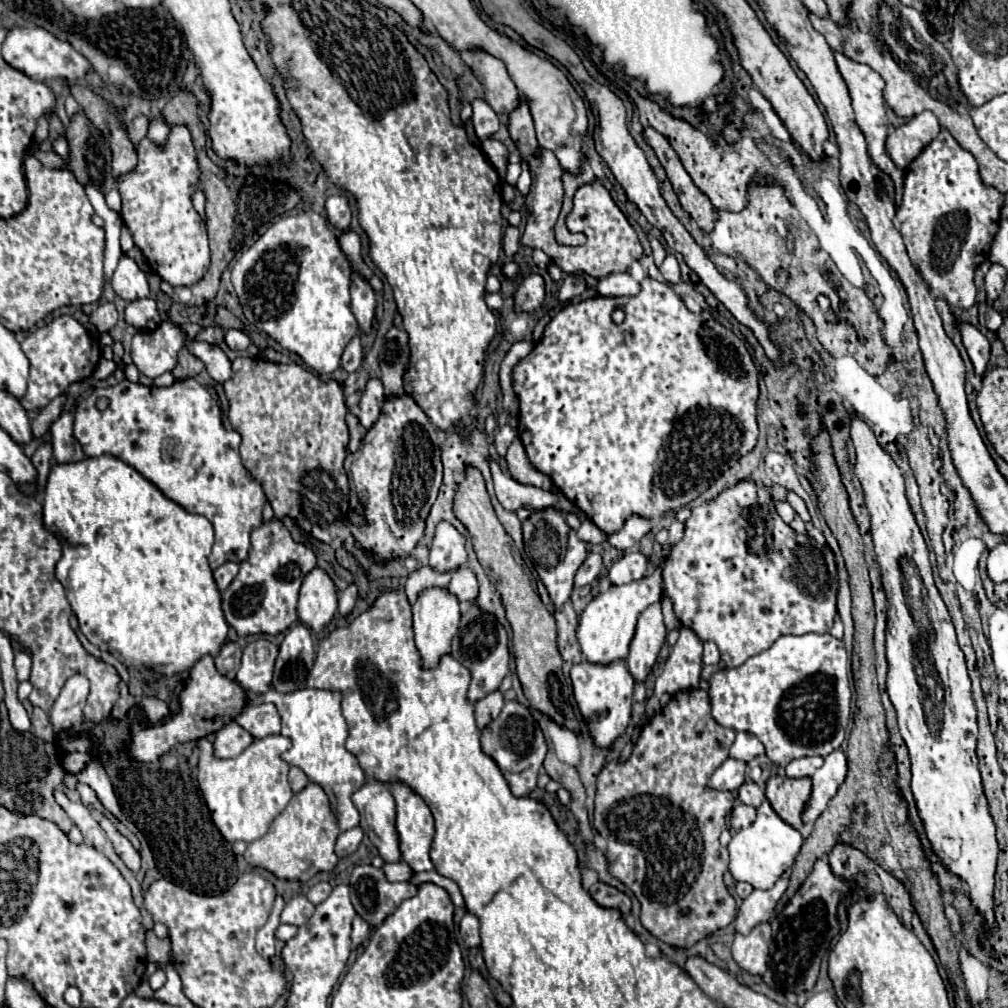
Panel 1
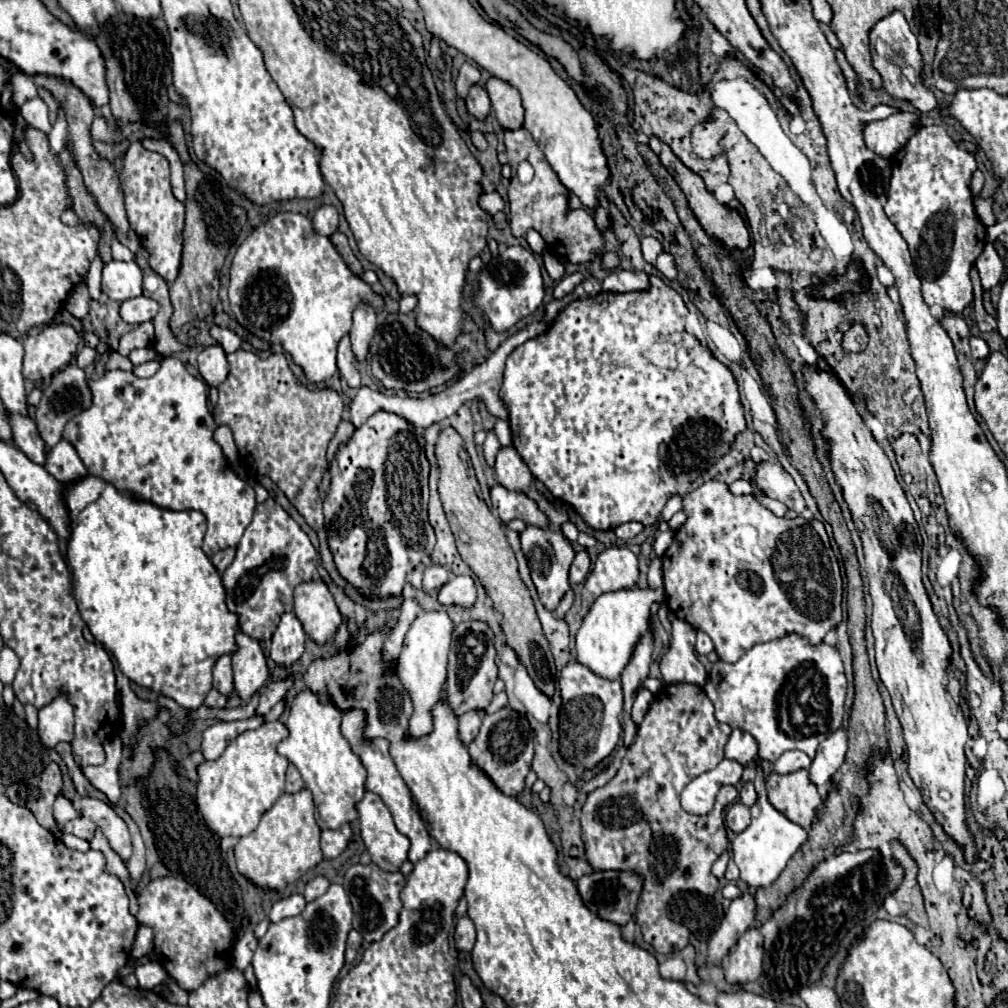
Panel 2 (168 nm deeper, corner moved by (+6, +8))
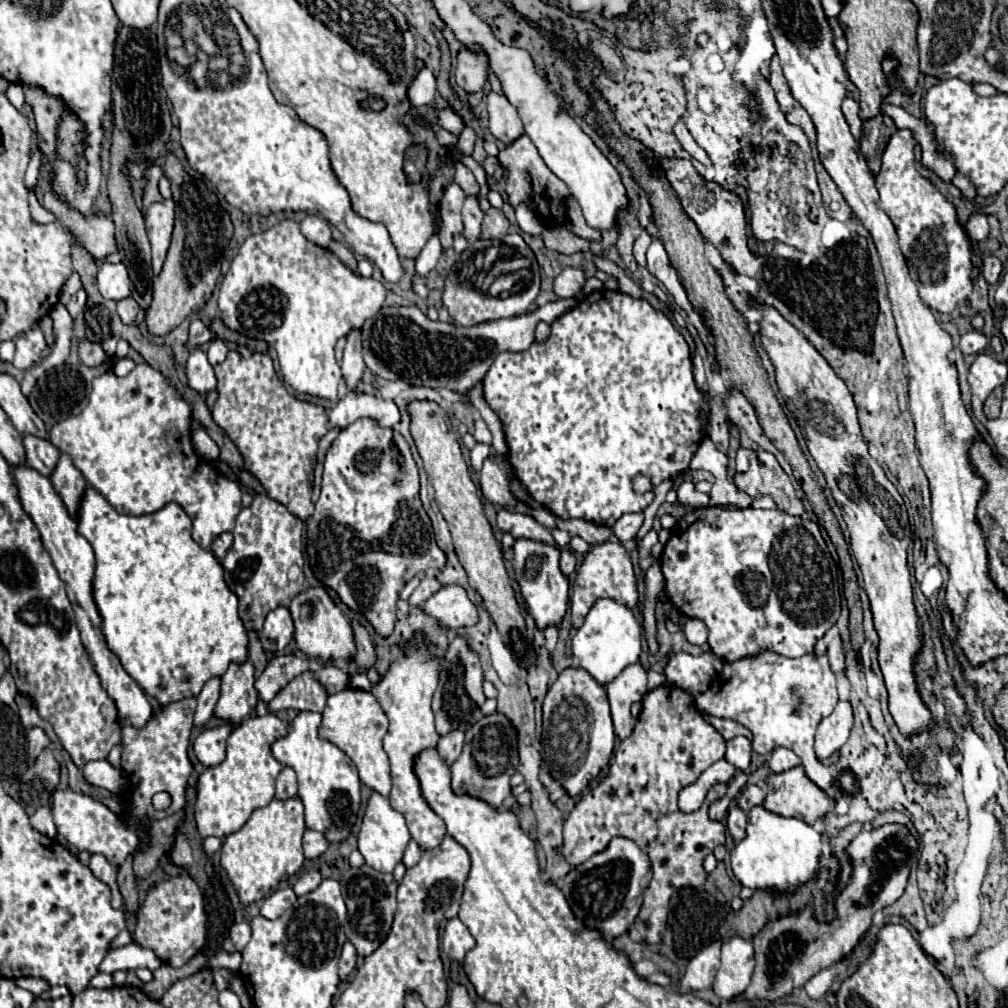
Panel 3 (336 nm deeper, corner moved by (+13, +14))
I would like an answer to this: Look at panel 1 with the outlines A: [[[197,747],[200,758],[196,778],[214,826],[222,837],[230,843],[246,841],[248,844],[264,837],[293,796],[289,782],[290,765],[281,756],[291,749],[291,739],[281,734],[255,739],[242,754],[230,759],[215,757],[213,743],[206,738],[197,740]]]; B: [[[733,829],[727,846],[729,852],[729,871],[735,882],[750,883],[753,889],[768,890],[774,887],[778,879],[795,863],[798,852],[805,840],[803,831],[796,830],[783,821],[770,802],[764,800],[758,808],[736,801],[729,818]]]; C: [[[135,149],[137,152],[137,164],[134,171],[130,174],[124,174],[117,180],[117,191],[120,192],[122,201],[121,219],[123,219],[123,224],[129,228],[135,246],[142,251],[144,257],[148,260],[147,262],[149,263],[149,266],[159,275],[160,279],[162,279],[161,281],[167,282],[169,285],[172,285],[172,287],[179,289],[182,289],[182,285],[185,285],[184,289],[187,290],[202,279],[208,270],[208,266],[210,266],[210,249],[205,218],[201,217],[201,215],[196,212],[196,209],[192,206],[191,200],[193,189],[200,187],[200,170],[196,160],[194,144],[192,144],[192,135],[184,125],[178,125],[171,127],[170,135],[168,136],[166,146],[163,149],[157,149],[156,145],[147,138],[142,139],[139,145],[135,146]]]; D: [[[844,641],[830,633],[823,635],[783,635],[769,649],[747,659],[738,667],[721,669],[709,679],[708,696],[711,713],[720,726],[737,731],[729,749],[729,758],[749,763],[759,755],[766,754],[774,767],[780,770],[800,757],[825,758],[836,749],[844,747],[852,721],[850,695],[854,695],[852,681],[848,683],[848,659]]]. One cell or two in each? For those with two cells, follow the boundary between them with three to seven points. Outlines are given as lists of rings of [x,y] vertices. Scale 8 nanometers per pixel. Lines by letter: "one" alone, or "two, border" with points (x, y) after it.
A: one
B: two, border (757, 808), (753, 821), (748, 826), (734, 832)
C: one
D: two, border (737, 732), (743, 730), (752, 734), (761, 743), (765, 753)

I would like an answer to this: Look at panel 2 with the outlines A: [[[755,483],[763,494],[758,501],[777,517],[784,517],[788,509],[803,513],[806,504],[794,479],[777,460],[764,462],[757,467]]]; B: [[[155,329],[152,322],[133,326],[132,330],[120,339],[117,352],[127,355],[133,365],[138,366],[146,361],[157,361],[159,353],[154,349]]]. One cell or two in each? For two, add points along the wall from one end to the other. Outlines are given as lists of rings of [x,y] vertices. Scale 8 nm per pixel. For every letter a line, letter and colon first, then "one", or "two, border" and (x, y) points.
A: two, border (763, 494), (781, 501), (788, 508)
B: two, border (152, 345), (148, 344), (134, 348), (126, 354)

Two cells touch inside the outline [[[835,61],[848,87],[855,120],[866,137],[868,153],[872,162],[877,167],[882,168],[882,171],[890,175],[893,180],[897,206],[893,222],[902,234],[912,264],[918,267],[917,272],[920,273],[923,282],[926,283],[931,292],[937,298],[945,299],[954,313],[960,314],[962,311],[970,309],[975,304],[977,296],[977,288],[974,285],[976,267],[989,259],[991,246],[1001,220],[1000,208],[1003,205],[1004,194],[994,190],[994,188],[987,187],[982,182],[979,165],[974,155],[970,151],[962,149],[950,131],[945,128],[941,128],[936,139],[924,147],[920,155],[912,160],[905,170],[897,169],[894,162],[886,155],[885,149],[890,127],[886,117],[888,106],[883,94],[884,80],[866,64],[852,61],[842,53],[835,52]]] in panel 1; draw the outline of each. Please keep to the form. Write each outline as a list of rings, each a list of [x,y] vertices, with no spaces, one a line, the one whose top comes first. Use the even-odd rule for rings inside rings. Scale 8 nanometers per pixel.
[[[835,52],[835,61],[848,87],[856,123],[866,137],[868,153],[872,162],[877,167],[882,168],[882,171],[885,171],[892,178],[895,187],[895,204],[899,206],[902,200],[901,195],[903,194],[905,170],[897,169],[894,166],[894,162],[886,155],[885,143],[890,127],[888,125],[888,118],[886,117],[888,106],[883,94],[885,87],[884,80],[876,71],[866,66],[866,64],[852,61],[852,59],[842,53]]]
[[[941,128],[940,134],[910,162],[905,169],[902,200],[895,211],[897,227],[909,258],[920,273],[923,282],[937,298],[945,299],[956,314],[975,304],[977,288],[974,285],[976,267],[989,259],[991,246],[999,228],[1000,208],[1004,194],[987,187],[979,173],[979,165],[970,151],[962,149],[950,131]]]

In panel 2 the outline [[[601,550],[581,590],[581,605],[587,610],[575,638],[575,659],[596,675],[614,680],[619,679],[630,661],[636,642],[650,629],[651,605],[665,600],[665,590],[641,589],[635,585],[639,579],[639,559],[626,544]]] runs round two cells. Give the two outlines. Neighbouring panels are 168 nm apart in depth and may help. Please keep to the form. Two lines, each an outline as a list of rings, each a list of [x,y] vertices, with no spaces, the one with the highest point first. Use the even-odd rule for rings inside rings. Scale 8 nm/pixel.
[[[626,544],[610,546],[609,548],[602,548],[598,551],[598,557],[593,562],[589,574],[583,582],[583,588],[581,590],[581,605],[588,609],[594,600],[606,592],[617,591],[620,589],[627,589],[635,587],[639,577],[639,565],[637,555],[627,548]]]
[[[635,586],[599,595],[586,610],[586,616],[583,617],[576,635],[575,659],[600,677],[619,679],[622,670],[630,661],[636,642],[639,642],[645,631],[650,629],[648,620],[652,617],[652,603],[661,600],[665,600],[663,588],[650,590]]]

